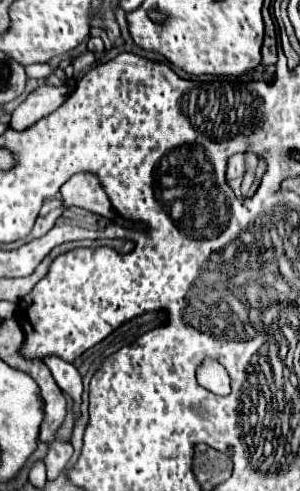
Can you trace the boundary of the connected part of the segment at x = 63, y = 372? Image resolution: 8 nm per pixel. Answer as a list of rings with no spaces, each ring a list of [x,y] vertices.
[[[48,356],[44,358],[46,366],[50,368],[54,380],[58,382],[58,386],[74,400],[73,410],[75,413],[75,418],[80,417],[80,405],[81,405],[81,396],[82,396],[82,376],[80,372],[76,370],[74,364],[58,358],[58,356]]]

